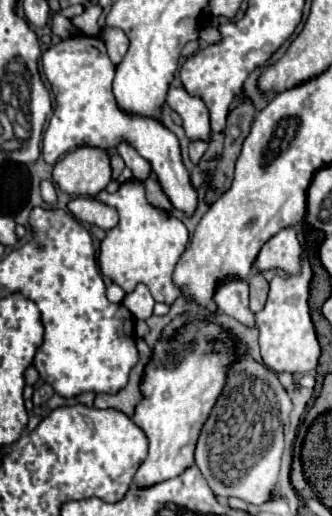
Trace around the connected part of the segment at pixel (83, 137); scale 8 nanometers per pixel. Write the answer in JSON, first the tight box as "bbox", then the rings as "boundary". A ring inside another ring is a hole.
{"bbox":[42,35,198,217],"boundary":[[[87,35],[62,39],[44,51],[42,65],[56,97],[56,109],[42,141],[42,159],[54,165],[58,157],[74,151],[82,143],[110,151],[114,151],[120,143],[128,143],[144,159],[148,159],[172,207],[180,209],[186,217],[192,217],[198,207],[198,193],[184,167],[178,137],[154,117],[136,117],[120,109],[112,95],[115,65],[108,59],[104,41]]]}

